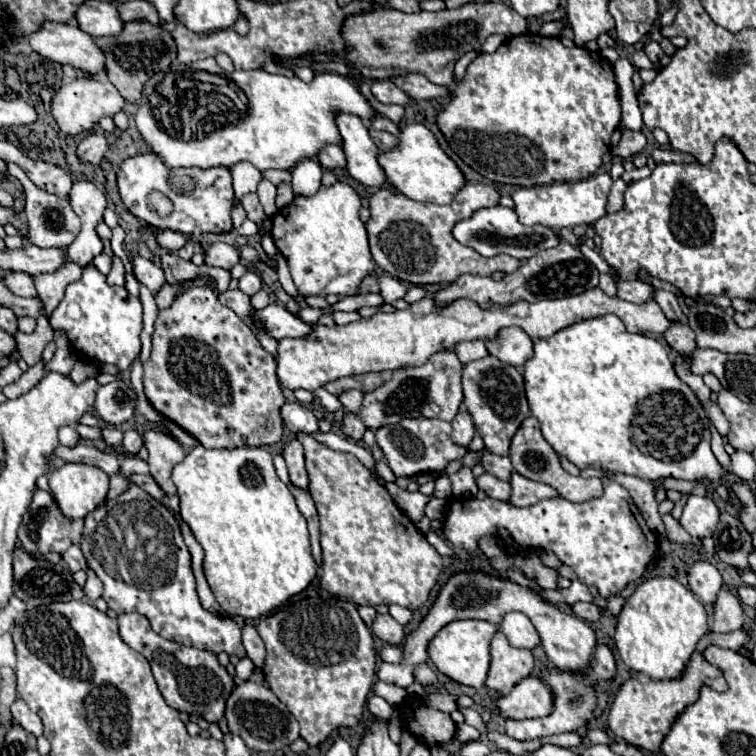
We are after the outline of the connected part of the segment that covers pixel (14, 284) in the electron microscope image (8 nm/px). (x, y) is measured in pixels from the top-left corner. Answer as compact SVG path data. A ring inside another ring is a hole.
M7 272L3 276L3 282L17 296L25 296L25 298L37 296L35 286L33 286L33 278L23 278L23 272Z

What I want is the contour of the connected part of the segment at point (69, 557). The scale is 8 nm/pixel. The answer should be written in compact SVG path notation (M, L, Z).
M75 544L69 546L67 552L63 552L63 560L67 562L67 566L69 566L71 572L77 572L77 570L85 570L87 568L87 562L85 562L85 556L83 556L81 548L75 546Z

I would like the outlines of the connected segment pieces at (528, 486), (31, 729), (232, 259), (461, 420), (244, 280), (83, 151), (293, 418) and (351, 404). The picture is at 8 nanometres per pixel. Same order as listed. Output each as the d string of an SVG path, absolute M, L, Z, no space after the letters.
M513 474L513 478L511 478L511 498L507 502L517 506L517 508L523 508L523 506L537 504L539 500L551 498L551 496L557 496L557 492L551 486L527 480L519 474Z
M21 698L13 702L11 714L13 714L13 720L15 720L23 730L27 730L29 734L33 734L33 736L41 736L41 734L43 734L43 722L39 720L39 716L35 716L35 712L31 712L31 710L27 708L27 704L25 704Z
M215 242L207 248L205 254L205 264L209 266L219 266L219 268L233 268L239 262L239 252L235 246L225 244L225 242Z
M461 408L457 412L457 416L451 420L451 440L457 444L457 446L469 446L469 442L473 440L475 436L475 426L471 424L471 416L467 416L467 410Z
M253 270L245 272L245 274L239 278L239 290L241 290L243 294L247 294L247 296L251 296L251 294L259 292L259 290L261 290L261 286L263 286L263 282L261 282L259 274L257 274L257 272L253 272Z
M89 134L77 146L77 158L89 164L99 164L105 152L107 152L107 140L103 134Z
M285 402L281 406L281 418L283 418L283 424L293 434L297 434L297 432L317 432L317 418L315 418L315 414L309 408L301 406L299 402L293 402L293 404Z
M349 390L349 392L341 394L339 400L341 400L341 404L345 406L347 412L357 412L357 410L359 410L359 404L361 404L361 400L363 400L363 396L365 396L365 394L363 394L361 390Z

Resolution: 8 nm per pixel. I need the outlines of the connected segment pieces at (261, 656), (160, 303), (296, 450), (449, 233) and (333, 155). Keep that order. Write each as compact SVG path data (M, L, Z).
M249 624L243 626L243 646L247 650L247 656L253 660L253 664L257 668L261 668L265 662L265 644L263 644L261 636L257 634L257 630Z
M165 284L165 286L159 290L159 294L155 296L157 308L159 308L159 310L169 308L169 306L171 306L171 302L175 300L175 296L177 296L177 286L169 286L169 284Z
M297 438L289 440L283 448L283 458L287 462L287 470L291 476L291 482L301 488L303 492L309 492L309 476L305 470L305 456L303 456L303 446Z
M465 184L455 200L447 206L431 204L431 202L417 202L407 198L401 192L395 192L391 188L381 188L369 198L369 210L371 218L365 224L369 234L369 246L371 256L377 262L377 266L391 274L393 278L425 286L425 284L451 284L461 274L479 274L489 276L493 272L515 272L519 268L519 260L507 254L497 254L491 258L481 256L469 246L459 244L453 238L453 226L461 220L471 218L481 208L491 208L499 204L501 194L487 184Z
M325 146L321 152L319 152L319 164L323 168L329 168L329 170L337 170L337 168L345 168L347 166L347 158L343 154L343 148L341 146Z

